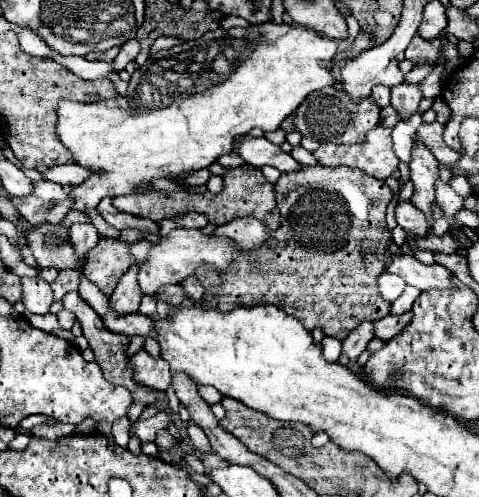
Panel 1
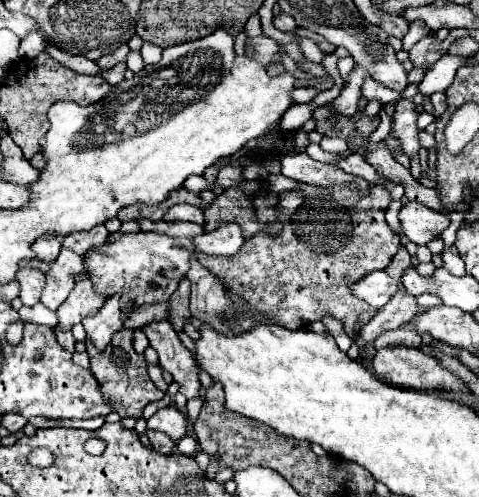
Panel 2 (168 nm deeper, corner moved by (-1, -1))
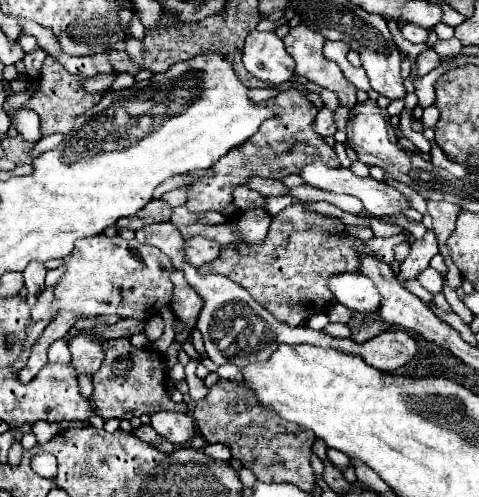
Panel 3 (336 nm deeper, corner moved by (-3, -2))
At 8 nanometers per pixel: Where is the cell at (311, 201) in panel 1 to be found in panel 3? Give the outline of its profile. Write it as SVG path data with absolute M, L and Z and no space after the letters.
M292 204L272 218L270 232L268 232L264 244L228 244L228 246L220 248L220 256L216 260L200 266L200 274L228 276L232 282L240 284L260 306L264 306L268 312L272 312L272 316L276 316L276 320L280 320L288 326L300 326L310 316L328 312L336 304L332 292L328 290L328 278L334 274L340 274L340 272L356 272L360 266L360 260L358 260L360 252L370 254L364 248L362 240L350 238L344 232L344 224L340 220L326 218L316 212L306 210L300 204Z

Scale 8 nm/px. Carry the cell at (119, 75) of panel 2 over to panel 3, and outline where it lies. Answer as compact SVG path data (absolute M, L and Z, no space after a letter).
M96 74L96 76L92 76L92 78L86 78L84 82L82 82L82 88L86 90L86 92L102 92L102 90L108 90L110 88L110 84L112 84L112 80L114 80L114 76L108 76L108 74Z

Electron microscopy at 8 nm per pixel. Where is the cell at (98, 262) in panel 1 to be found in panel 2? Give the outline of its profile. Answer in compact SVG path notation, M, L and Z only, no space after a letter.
M84 275L82 279L78 279L78 283L74 285L68 299L56 309L58 323L64 329L72 329L70 325L80 323L84 317L96 315L104 303L106 303L106 297L98 295L98 291L94 291L92 279L88 279L88 275Z

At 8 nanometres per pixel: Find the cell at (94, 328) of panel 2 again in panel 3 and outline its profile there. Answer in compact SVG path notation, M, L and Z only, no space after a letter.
M80 334L76 338L68 340L68 348L72 354L72 368L76 370L76 376L94 376L104 360L102 340L88 338L86 334Z

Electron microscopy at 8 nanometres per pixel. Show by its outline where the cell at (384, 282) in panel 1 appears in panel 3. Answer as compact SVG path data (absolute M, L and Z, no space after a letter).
M342 272L328 280L328 288L336 302L356 312L374 312L380 308L380 294L372 280L358 272Z

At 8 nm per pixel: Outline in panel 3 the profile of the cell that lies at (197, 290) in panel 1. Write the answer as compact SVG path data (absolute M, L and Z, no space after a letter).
M174 270L172 276L170 276L170 280L174 284L170 308L172 308L174 316L186 324L186 330L182 334L178 334L176 340L180 344L184 344L186 336L190 336L190 330L194 328L194 324L198 320L198 314L200 314L200 308L204 306L204 302L200 298L200 294L196 294L196 290L184 280L184 272Z

